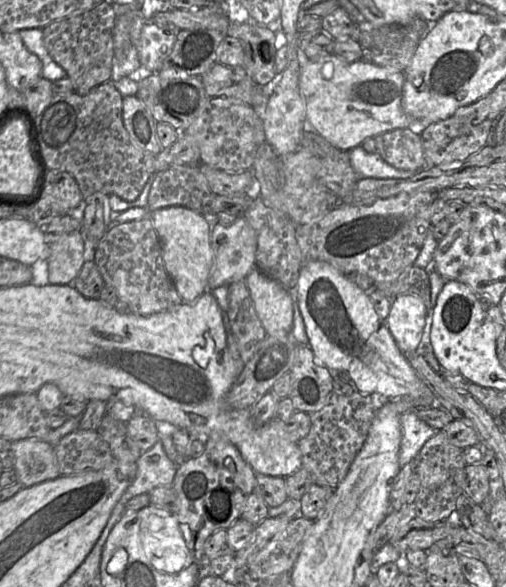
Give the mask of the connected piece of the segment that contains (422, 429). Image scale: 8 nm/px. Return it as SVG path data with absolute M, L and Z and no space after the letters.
M407 411L400 416L401 444L399 465L403 467L413 461L424 444L437 432L433 427L422 421L414 411Z

